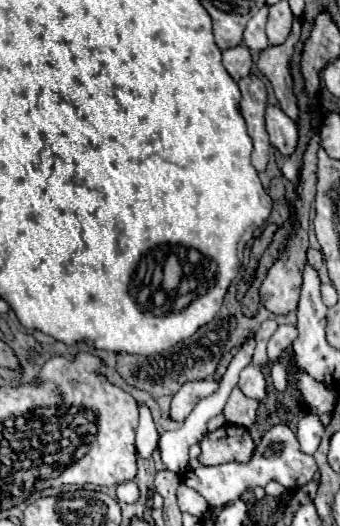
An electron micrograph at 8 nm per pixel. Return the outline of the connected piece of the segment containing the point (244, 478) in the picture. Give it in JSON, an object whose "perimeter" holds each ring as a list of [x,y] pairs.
{"perimeter":[[[276,424],[262,436],[262,442],[256,446],[254,456],[246,464],[230,462],[220,466],[200,466],[200,468],[188,470],[182,480],[190,484],[190,488],[200,492],[210,506],[222,508],[226,504],[236,502],[248,488],[256,488],[256,486],[264,488],[270,480],[280,482],[288,490],[296,490],[308,484],[316,472],[318,472],[318,464],[314,456],[308,456],[300,450],[296,434],[286,424]]]}

